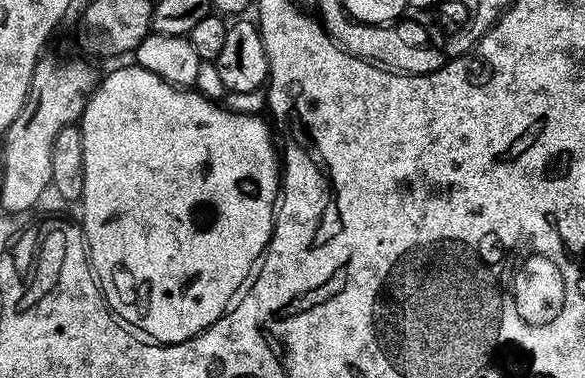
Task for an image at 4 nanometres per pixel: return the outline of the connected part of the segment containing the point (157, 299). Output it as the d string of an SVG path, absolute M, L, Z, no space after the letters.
M129 65L112 71L107 78L103 77L99 81L80 119L84 152L84 188L80 199L82 230L86 233L84 245L90 255L90 267L102 289L102 295L117 317L139 335L155 343L183 342L203 334L230 309L236 295L247 285L252 271L265 254L266 245L274 231L276 203L280 197L280 154L274 151L274 138L270 135L271 127L265 117L237 114L217 101L203 98L193 89L170 86L160 76L148 72L142 66Z

